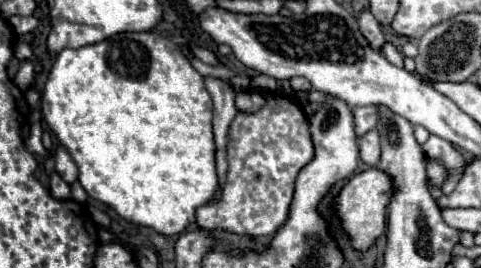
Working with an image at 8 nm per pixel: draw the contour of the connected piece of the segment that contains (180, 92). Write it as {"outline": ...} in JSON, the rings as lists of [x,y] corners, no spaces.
{"outline":[[[153,31],[117,33],[101,43],[63,49],[41,97],[43,121],[77,163],[79,183],[87,195],[113,207],[125,221],[153,227],[163,235],[177,235],[195,223],[195,209],[217,191],[211,113],[213,103],[203,77],[177,43]]]}

